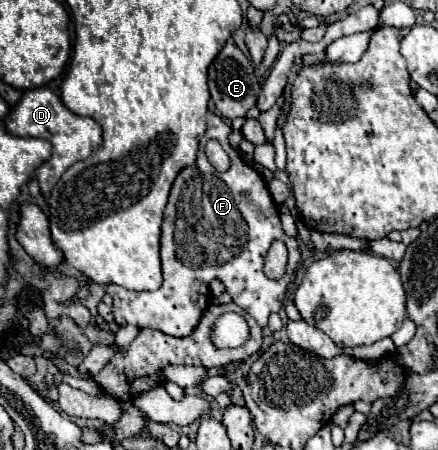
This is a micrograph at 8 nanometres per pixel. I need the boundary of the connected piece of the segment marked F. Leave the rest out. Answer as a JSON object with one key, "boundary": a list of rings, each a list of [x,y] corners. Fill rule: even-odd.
{"boundary":[[[208,112],[206,122],[208,128],[200,142],[196,164],[180,172],[178,180],[172,186],[168,206],[164,210],[162,250],[160,250],[164,282],[160,290],[132,292],[116,284],[106,286],[106,292],[114,300],[112,312],[118,326],[132,324],[136,328],[154,328],[168,336],[178,336],[178,338],[190,336],[196,330],[196,324],[200,322],[200,316],[206,310],[208,284],[214,278],[218,278],[226,286],[226,292],[232,296],[234,304],[238,304],[252,318],[256,318],[256,322],[262,328],[268,324],[268,316],[272,312],[278,312],[282,306],[286,286],[290,284],[292,272],[300,260],[298,242],[296,238],[284,234],[280,224],[280,214],[276,210],[276,204],[272,200],[264,176],[256,172],[252,166],[248,166],[240,158],[238,150],[230,146],[228,134],[232,128],[212,112]],[[210,138],[218,140],[232,160],[230,170],[224,174],[212,170],[210,162],[206,160],[204,144]],[[272,240],[290,242],[286,276],[282,276],[280,280],[272,280],[264,274],[264,258]]]}

